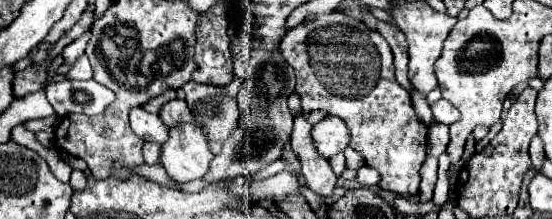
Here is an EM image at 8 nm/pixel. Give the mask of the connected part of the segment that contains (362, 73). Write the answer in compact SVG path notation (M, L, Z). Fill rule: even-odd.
M345 25L337 27L325 27L315 29L307 39L293 39L283 37L279 45L281 55L285 61L293 67L293 53L323 53L327 57L325 65L317 61L307 61L303 71L295 73L297 87L295 93L301 97L301 109L305 113L311 111L325 111L327 115L339 117L345 121L349 135L351 135L351 147L363 155L365 165L379 171L379 189L391 191L403 197L413 197L419 193L419 169L425 161L425 145L427 145L427 125L417 117L411 105L411 95L395 81L395 67L393 67L393 53L387 41L373 29L353 29Z

